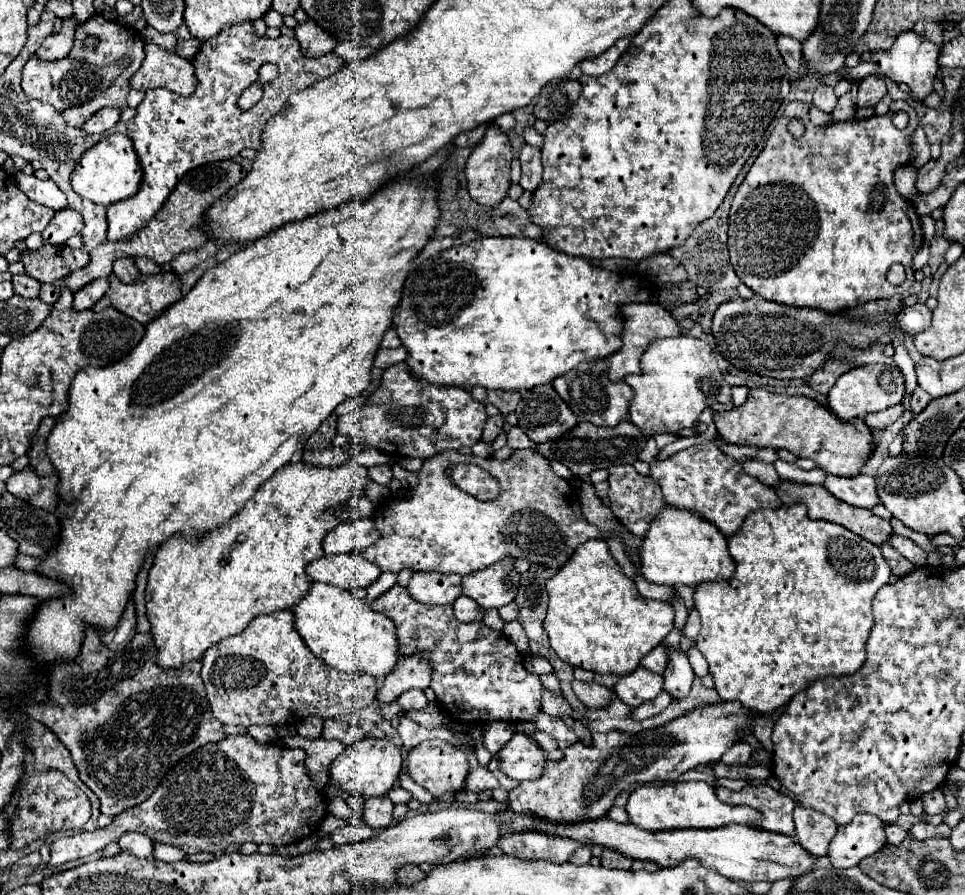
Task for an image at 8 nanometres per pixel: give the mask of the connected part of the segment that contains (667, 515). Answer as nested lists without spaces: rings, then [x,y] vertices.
[[[667,504],[651,520],[639,552],[643,576],[649,582],[663,586],[695,586],[707,580],[725,580],[735,570],[735,564],[727,550],[727,538],[715,524],[711,524],[697,512],[673,508]]]

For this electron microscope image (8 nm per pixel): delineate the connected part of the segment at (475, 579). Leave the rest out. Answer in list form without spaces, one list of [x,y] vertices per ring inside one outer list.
[[[507,556],[491,568],[483,568],[463,576],[463,594],[477,600],[481,608],[501,608],[513,602],[521,574],[513,570],[515,558]]]

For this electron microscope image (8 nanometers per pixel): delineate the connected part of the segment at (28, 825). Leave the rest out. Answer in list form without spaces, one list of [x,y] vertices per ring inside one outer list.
[[[47,772],[47,776],[35,776],[27,774],[25,788],[21,790],[21,802],[19,812],[11,818],[11,848],[23,848],[29,842],[47,836],[47,832],[57,830],[79,830],[83,824],[91,818],[91,802],[89,798],[79,790],[77,784],[67,780],[67,776],[59,776],[59,772]]]

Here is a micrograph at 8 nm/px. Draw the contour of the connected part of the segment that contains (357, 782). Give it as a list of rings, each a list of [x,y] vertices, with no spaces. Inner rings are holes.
[[[363,738],[349,746],[341,756],[335,758],[331,764],[329,776],[337,788],[341,788],[347,794],[355,794],[361,798],[371,796],[383,796],[391,790],[393,782],[397,780],[399,772],[403,768],[403,758],[399,748],[389,740],[375,740],[375,738]]]

